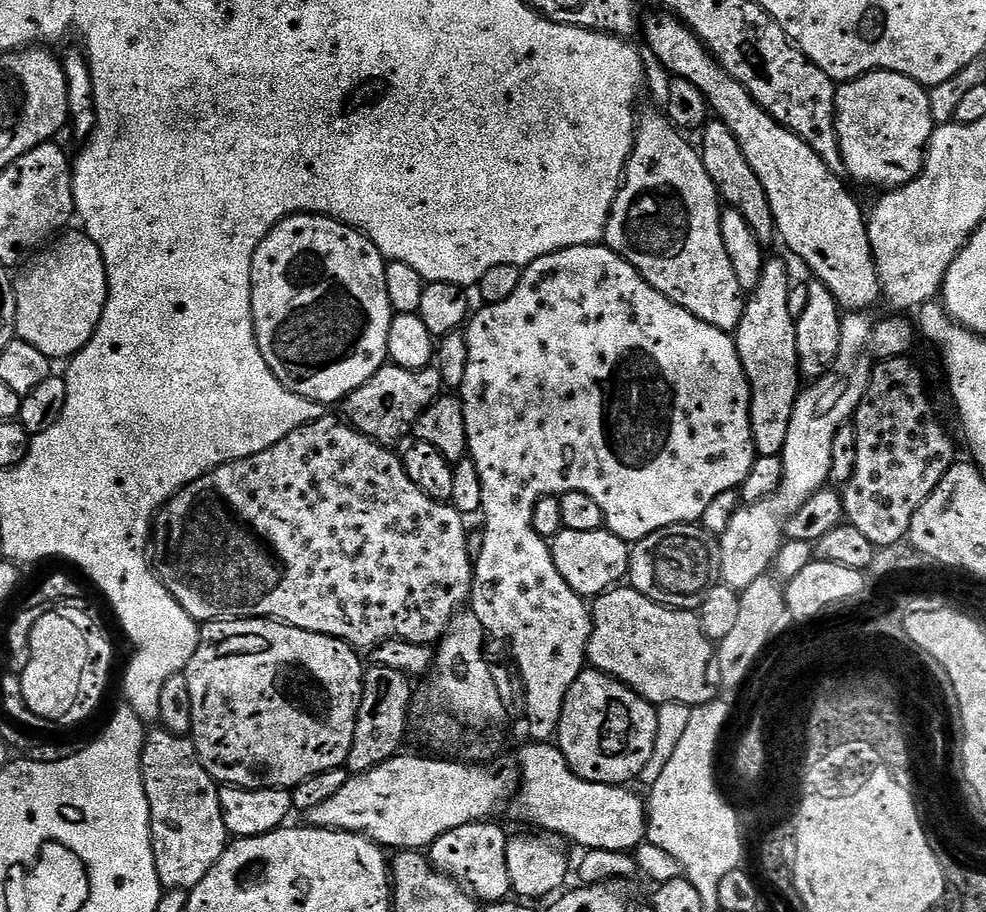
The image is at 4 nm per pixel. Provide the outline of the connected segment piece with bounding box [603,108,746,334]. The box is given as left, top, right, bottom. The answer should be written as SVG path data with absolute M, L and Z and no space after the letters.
M648 108L639 113L632 157L628 159L620 193L608 215L603 243L628 260L654 290L690 310L690 314L702 318L702 322L732 334L744 313L746 293L738 286L738 274L734 274L730 254L726 254L726 246L722 246L720 190L710 174L706 174L697 145L687 139L691 140L663 111Z

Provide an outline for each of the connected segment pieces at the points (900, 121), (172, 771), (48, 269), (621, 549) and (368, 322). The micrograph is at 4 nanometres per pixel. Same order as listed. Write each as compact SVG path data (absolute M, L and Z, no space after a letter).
M867 72L865 76L859 76L857 80L841 83L836 90L836 129L838 130L840 153L844 159L844 172L847 173L847 175L852 175L860 184L869 184L872 188L880 188L879 190L901 188L903 184L908 184L924 169L924 154L928 147L928 140L934 131L932 115L930 114L928 89L925 88L923 84L914 82L910 78L906 78L897 72Z
M153 727L144 738L144 749L140 755L142 782L146 790L146 802L150 806L152 819L152 849L154 866L158 870L161 889L182 888L191 890L210 874L210 870L228 849L230 837L226 822L222 818L220 788L215 778L202 766L196 748L188 736L175 736L162 727Z
M83 234L67 236L41 251L23 269L24 277L14 284L17 337L30 342L30 346L42 350L42 354L56 362L75 356L84 349L86 342L90 342L94 330L98 330L108 297L106 266L98 246Z
M607 527L598 530L570 530L564 528L551 537L550 547L558 574L566 578L566 586L585 598L601 596L609 588L617 587L628 575L628 563L632 557L629 541L615 536Z
M301 214L288 216L258 246L252 259L252 317L254 330L258 338L258 346L262 350L262 358L266 358L266 366L274 370L278 382L286 386L294 394L312 400L315 404L331 406L339 405L347 400L354 390L358 390L375 372L383 368L388 360L388 335L390 322L394 313L390 306L390 294L386 294L386 261L374 246L374 242L358 228L343 224L341 220L333 220L330 216Z

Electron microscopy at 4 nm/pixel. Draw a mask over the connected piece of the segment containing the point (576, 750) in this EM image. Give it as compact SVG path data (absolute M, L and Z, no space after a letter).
M585 670L564 699L558 747L570 770L586 782L627 785L635 781L654 751L657 709L621 680L605 672Z

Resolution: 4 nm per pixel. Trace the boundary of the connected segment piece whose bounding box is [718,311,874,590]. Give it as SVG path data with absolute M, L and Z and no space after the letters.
M848 312L840 321L842 326L842 342L838 346L838 358L834 366L819 380L813 380L801 391L794 406L794 414L790 418L790 431L786 433L786 446L782 453L784 461L784 481L765 500L756 504L740 506L740 509L728 520L724 533L719 533L720 546L720 574L719 579L725 580L735 590L743 590L750 586L750 582L758 582L758 578L769 575L770 569L776 563L778 550L785 542L784 526L789 516L798 514L806 502L825 487L833 479L832 465L836 462L836 435L842 424L847 424L856 415L856 407L862 402L866 394L866 386L872 377L874 361L872 353L868 351L868 344L872 340L873 321L868 321L865 313Z

